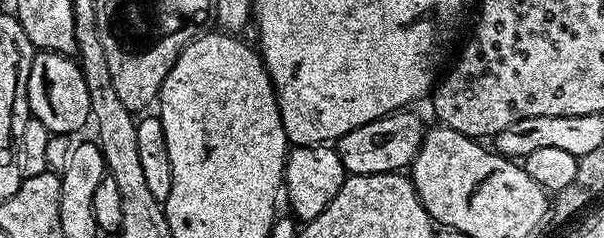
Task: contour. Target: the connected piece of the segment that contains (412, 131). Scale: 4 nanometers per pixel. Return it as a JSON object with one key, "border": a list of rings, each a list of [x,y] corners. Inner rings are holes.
{"border":[[[396,110],[393,114],[372,120],[360,128],[347,132],[334,143],[334,148],[345,172],[349,176],[358,174],[384,174],[403,170],[411,166],[424,141],[426,125],[413,110]]]}

